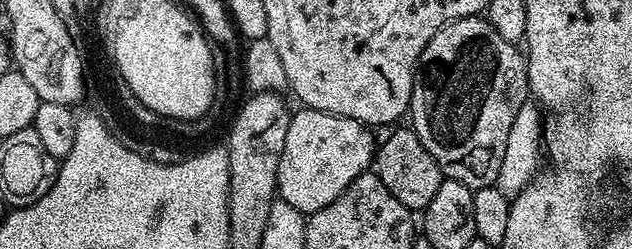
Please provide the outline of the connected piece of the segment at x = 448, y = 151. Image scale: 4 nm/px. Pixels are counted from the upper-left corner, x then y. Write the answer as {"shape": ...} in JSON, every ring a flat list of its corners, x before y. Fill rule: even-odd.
{"shape":[[485,17,458,18,454,22,449,22,444,28,440,28,440,32,436,32,436,36,432,36,432,40,428,40,428,44,418,61,418,69,414,76,414,87,412,88,412,100,408,111,409,125,416,132,416,136,420,136,420,142,424,144,424,148,428,148,428,152,432,152,432,156,438,167,442,169,443,175,452,180,460,180,460,184,464,184,469,190,485,190,493,187,500,176,500,168,506,164,506,145,508,144,508,136,514,132,516,112,520,112,520,108,528,100,526,56,521,49,518,49,519,47,515,43,504,40,504,36,500,36,500,32,496,32,496,28,492,28,492,24,486,21]]}

